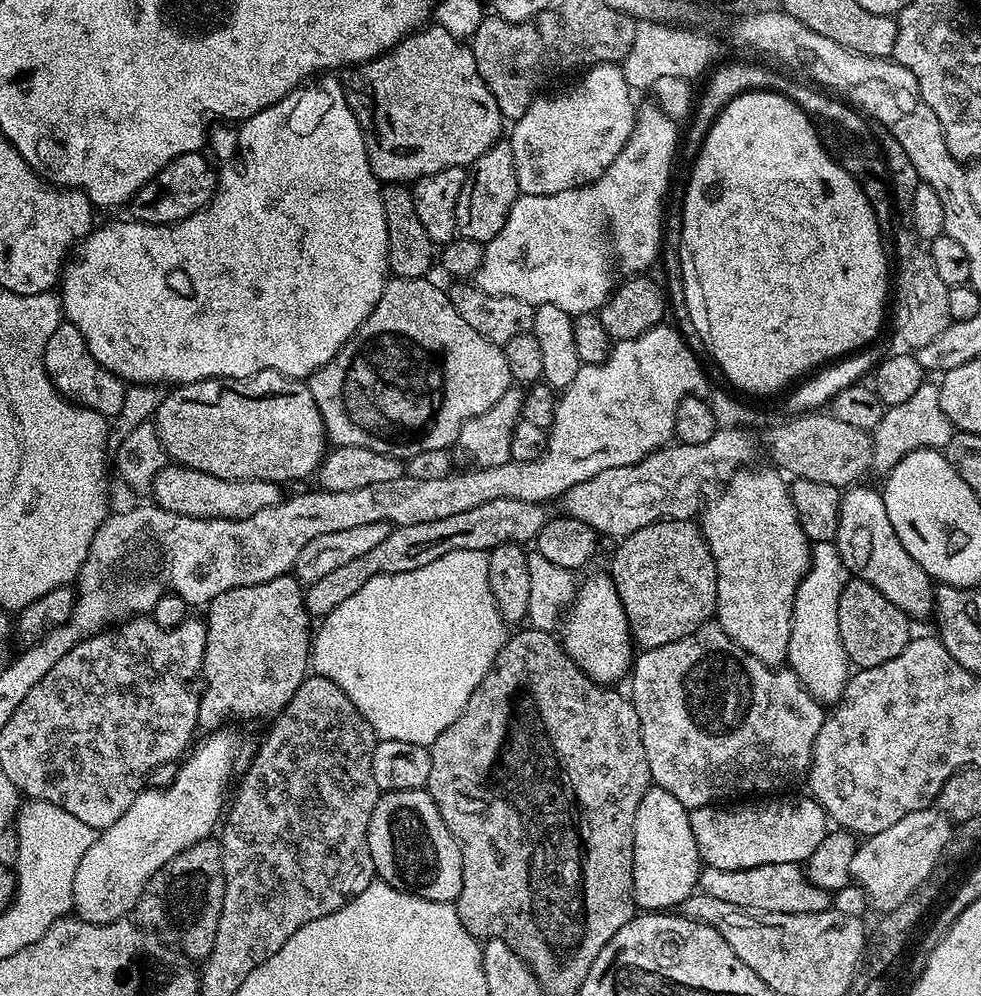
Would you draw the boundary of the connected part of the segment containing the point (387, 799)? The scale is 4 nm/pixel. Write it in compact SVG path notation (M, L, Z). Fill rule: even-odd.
M426 790L383 793L370 818L368 845L383 883L430 902L452 904L458 898L462 890L460 844L442 822L442 814Z

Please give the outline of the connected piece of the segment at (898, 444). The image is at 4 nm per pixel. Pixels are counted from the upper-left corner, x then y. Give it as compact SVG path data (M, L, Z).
M925 382L918 386L918 391L907 402L898 402L898 406L888 408L883 413L881 422L871 433L873 458L872 468L891 470L906 458L906 454L914 454L914 450L934 448L943 450L950 442L954 429L950 418L942 410L940 385L936 382Z

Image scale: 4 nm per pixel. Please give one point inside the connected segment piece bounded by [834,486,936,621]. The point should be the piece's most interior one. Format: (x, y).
(871, 552)

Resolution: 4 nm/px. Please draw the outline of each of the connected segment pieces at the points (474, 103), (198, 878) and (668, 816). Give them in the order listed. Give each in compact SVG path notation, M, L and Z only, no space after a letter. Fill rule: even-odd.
M429 23L404 37L384 55L369 60L366 71L372 87L372 120L376 123L376 137L371 137L368 156L372 173L384 184L408 184L447 168L467 169L501 139L500 131L506 128L506 121L498 110L498 102L494 102L494 94L490 94L478 74L471 47L454 38L440 23Z
M216 838L199 840L194 846L182 850L182 854L170 858L170 862L146 882L134 909L134 919L141 928L155 932L165 944L175 946L189 961L203 962L208 959L218 934L223 897L220 841Z
M655 786L648 788L642 802L638 802L638 814L634 814L634 862L632 863L637 909L648 912L674 910L697 891L702 861L698 854L698 846L694 842L694 830L690 830L688 814L689 809L684 808L682 802L674 798L674 794Z

